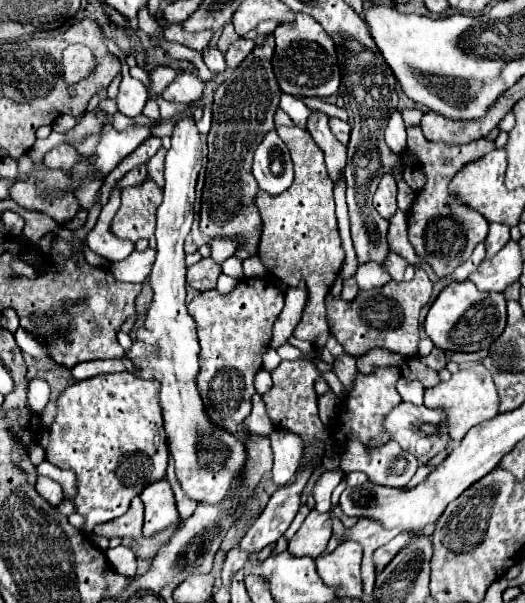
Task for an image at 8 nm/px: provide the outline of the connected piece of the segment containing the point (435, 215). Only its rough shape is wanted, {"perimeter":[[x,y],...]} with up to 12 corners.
{"perimeter":[[424,140],[408,152],[426,184],[408,238],[438,276],[466,262],[488,220],[448,190],[456,172],[496,148]]}

